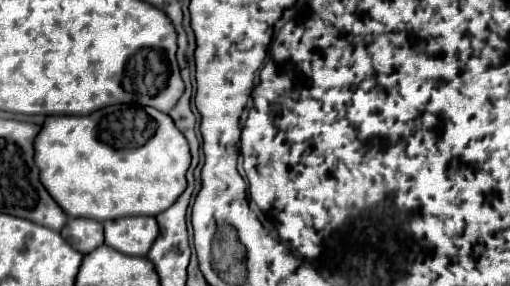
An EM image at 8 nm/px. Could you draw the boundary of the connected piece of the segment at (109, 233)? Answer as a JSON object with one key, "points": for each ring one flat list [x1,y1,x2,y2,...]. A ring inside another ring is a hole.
{"points":[[123,217,103,221,105,245,125,255,145,257,159,233,155,217]]}

